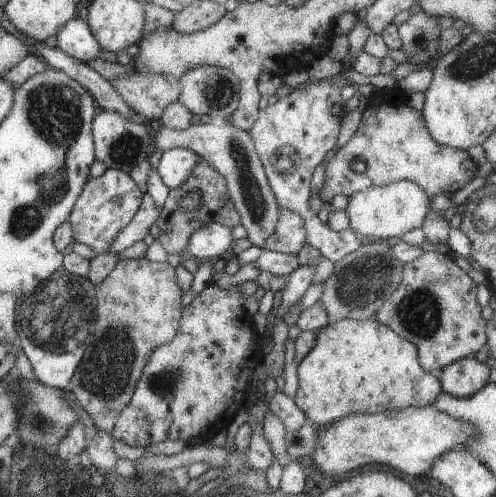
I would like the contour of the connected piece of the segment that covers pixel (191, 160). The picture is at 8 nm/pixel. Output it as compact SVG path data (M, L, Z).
M175 147L166 150L160 158L158 174L168 189L178 188L190 178L196 162L198 162L198 157L192 150Z

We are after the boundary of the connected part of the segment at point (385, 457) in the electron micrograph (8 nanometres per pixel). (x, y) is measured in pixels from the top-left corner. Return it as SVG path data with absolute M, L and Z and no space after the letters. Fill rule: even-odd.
M434 406L396 408L381 411L380 414L348 414L336 424L326 426L323 431L318 431L318 442L312 452L312 460L316 462L320 470L326 476L342 476L346 472L366 466L366 464L386 464L411 476L426 476L434 462L442 456L448 454L448 450L457 448L466 449L466 444L472 442L474 438L480 436L480 430L468 422L462 422L460 418L452 418L444 414L442 410L436 410Z

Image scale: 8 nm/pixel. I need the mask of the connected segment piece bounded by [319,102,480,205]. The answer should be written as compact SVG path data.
M384 102L380 108L370 104L363 112L356 134L342 146L327 164L326 186L319 192L328 205L336 195L350 198L352 194L374 186L385 186L400 180L412 180L424 188L430 197L455 192L476 178L480 165L468 151L440 145L430 136L422 112Z

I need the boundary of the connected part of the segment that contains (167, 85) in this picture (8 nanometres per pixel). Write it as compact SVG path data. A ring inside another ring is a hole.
M132 72L110 81L120 97L136 112L140 119L149 122L160 119L164 108L179 100L181 84L168 74Z

